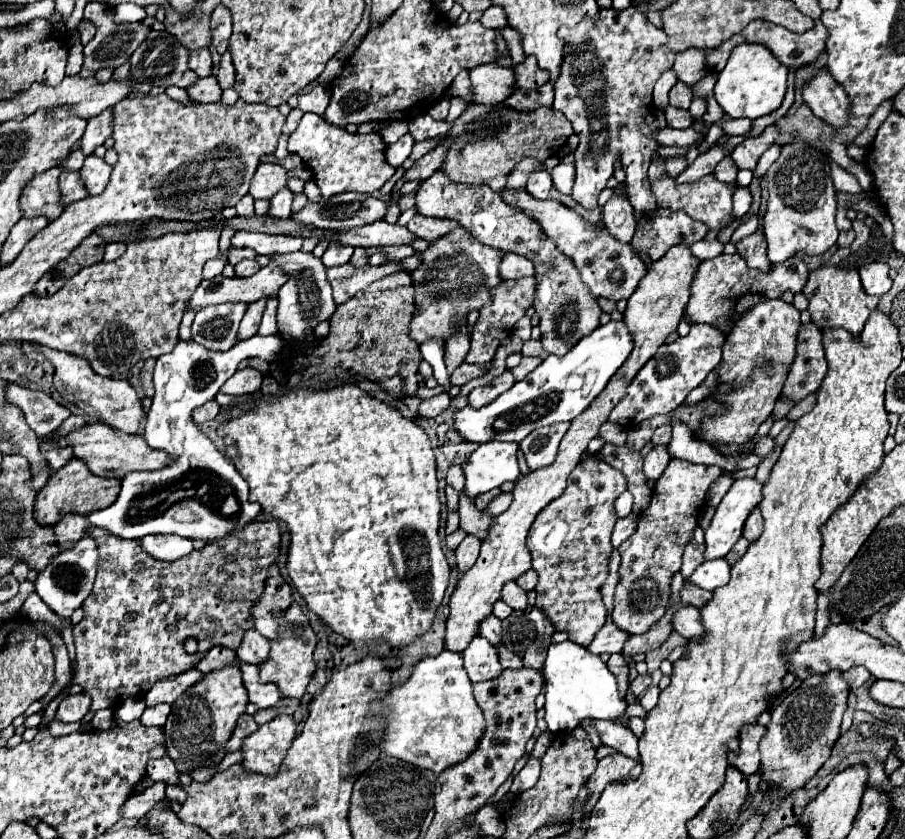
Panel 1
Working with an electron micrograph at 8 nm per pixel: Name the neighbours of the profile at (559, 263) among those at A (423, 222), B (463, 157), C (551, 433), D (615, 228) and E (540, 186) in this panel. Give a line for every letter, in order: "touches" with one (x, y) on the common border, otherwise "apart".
A: touches (440, 217)
B: touches (469, 184)
C: apart
D: apart
E: apart

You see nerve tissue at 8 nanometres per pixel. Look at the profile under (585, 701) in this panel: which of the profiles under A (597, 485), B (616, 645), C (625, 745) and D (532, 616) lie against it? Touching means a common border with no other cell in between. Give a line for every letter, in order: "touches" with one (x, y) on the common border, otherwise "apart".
A: touches (578, 643)
B: touches (592, 652)
C: touches (603, 719)
D: touches (545, 657)

